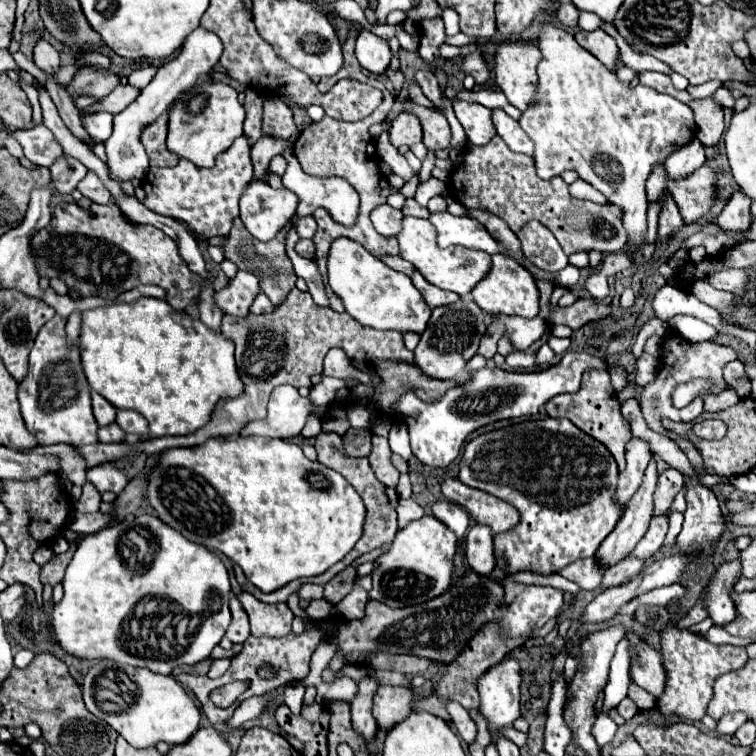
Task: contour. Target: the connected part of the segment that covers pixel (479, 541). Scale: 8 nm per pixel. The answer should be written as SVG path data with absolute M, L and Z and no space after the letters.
M476 525L466 535L466 557L472 571L480 575L490 575L494 569L494 547L492 529L486 525Z

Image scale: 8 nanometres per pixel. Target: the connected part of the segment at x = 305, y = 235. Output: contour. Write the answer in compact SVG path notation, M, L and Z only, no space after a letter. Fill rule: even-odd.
M304 217L298 221L298 235L302 239L312 239L316 233L316 221L314 217Z

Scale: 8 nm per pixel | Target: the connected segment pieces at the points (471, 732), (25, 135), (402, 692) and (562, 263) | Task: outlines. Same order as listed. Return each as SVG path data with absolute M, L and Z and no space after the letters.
M454 701L446 702L445 706L448 713L450 713L451 721L459 736L467 744L471 744L476 738L477 727L468 711Z
M30 127L22 131L10 131L20 145L24 147L24 157L40 167L50 167L56 157L62 157L60 143L56 143L54 135L46 127Z
M380 685L374 695L374 719L378 723L378 733L386 733L394 723L404 721L412 711L414 693L404 687Z
M530 221L520 233L516 233L516 237L520 239L530 263L534 263L538 269L556 273L568 265L568 255L562 253L562 247L558 245L556 237L548 233L542 223Z

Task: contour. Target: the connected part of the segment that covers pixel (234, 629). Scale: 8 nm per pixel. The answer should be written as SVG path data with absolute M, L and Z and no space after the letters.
M232 597L230 599L230 611L232 611L232 623L226 631L226 637L232 641L232 643L244 643L248 637L250 637L250 627L248 627L248 615L242 607L242 603Z

